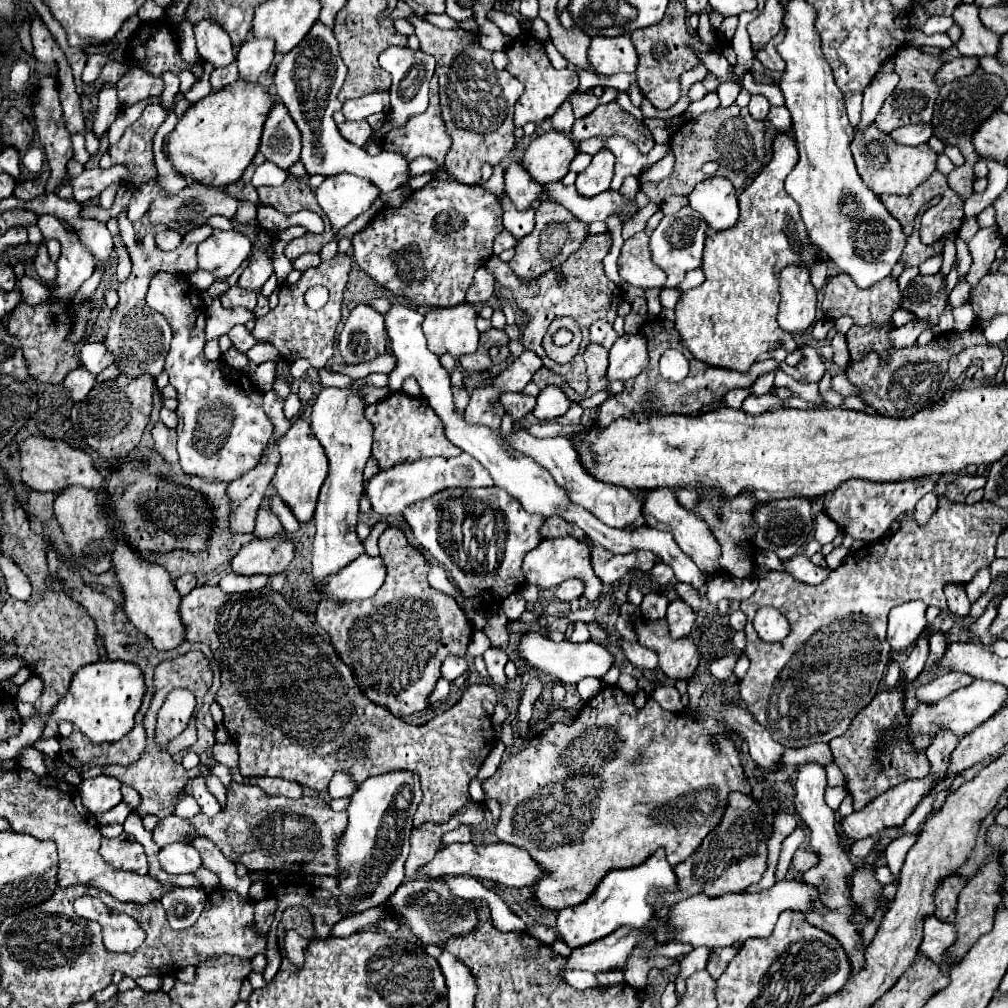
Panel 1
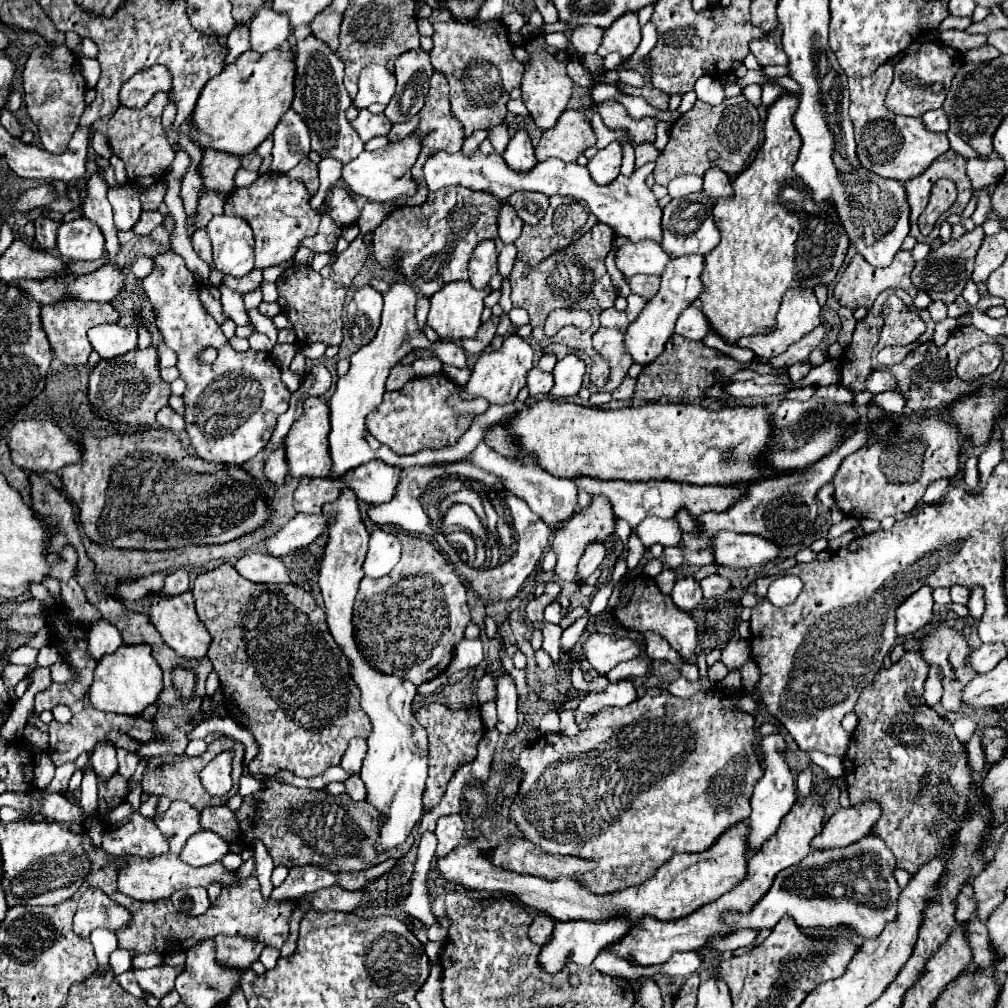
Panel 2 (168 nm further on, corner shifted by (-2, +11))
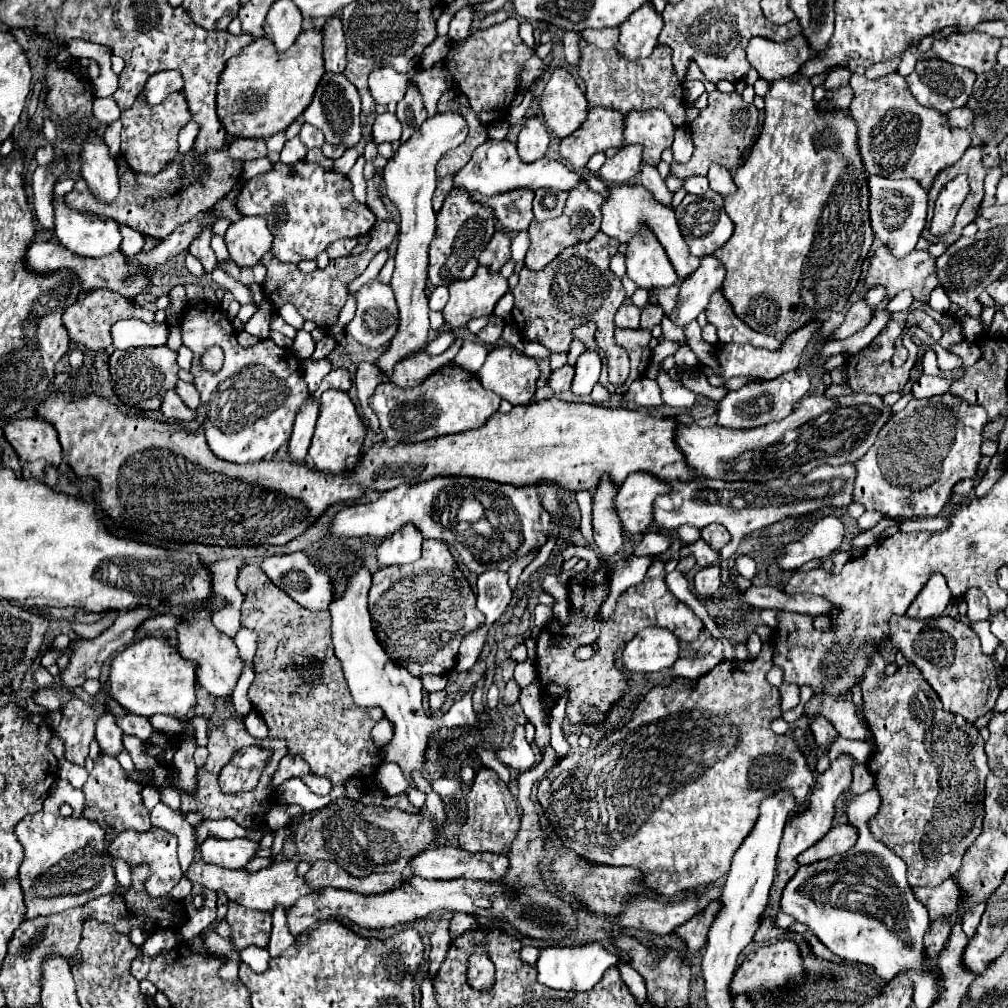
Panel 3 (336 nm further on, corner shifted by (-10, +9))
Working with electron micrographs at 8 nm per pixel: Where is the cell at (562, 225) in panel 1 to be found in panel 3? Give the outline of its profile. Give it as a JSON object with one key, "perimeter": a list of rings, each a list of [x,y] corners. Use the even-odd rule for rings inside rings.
{"perimeter":[[[583,181],[581,187],[575,187],[573,191],[569,191],[569,199],[565,203],[565,209],[563,209],[563,215],[557,217],[557,219],[551,219],[551,221],[545,221],[545,223],[537,223],[533,221],[531,227],[529,227],[529,239],[531,239],[531,247],[527,251],[527,257],[525,257],[525,267],[537,271],[537,269],[543,269],[547,263],[551,263],[563,249],[567,247],[573,247],[577,243],[583,243],[583,241],[591,241],[593,235],[599,231],[601,227],[601,195],[591,191],[587,187],[587,183]]]}

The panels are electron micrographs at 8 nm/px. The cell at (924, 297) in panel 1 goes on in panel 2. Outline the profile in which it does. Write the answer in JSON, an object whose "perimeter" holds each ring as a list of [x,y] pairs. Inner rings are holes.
{"perimeter":[[[975,227],[973,231],[961,235],[959,239],[951,239],[949,243],[945,243],[945,251],[943,251],[943,245],[933,249],[923,261],[917,261],[913,273],[911,273],[911,279],[913,279],[913,285],[919,287],[919,289],[925,289],[933,301],[941,299],[945,301],[947,305],[953,303],[961,291],[965,289],[971,273],[973,273],[973,263],[975,263],[975,255],[981,247],[985,239],[985,231],[983,227]]]}

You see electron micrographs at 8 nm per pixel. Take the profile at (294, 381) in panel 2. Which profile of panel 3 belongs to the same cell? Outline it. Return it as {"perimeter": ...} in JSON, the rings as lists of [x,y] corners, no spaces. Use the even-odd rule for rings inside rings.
{"perimeter":[[[303,359],[301,365],[303,365],[303,379],[305,379],[309,391],[315,393],[317,387],[321,385],[323,377],[331,371],[331,363],[329,363],[329,359],[319,359],[319,361]]]}

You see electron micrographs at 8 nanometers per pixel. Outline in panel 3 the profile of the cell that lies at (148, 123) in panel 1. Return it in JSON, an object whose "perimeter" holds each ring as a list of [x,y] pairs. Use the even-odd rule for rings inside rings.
{"perimeter":[[[173,93],[157,107],[145,107],[141,99],[135,101],[135,105],[129,111],[121,113],[121,155],[129,163],[129,167],[137,173],[145,175],[157,175],[165,167],[169,167],[175,161],[177,155],[177,133],[179,129],[189,121],[189,111],[185,103],[185,95]]]}

